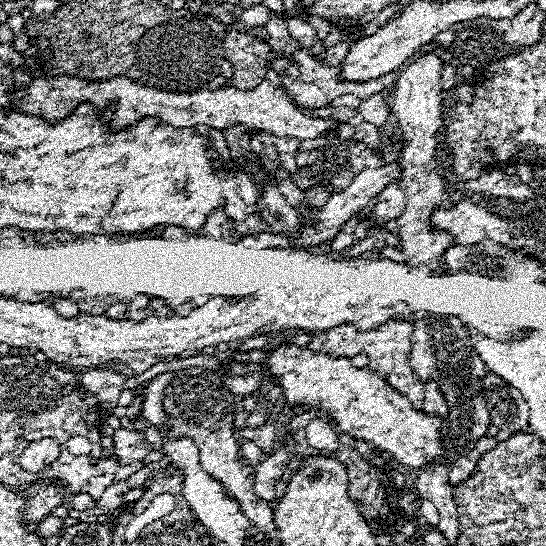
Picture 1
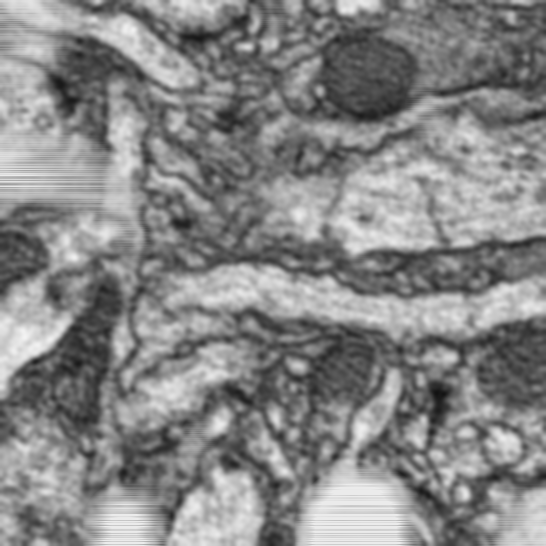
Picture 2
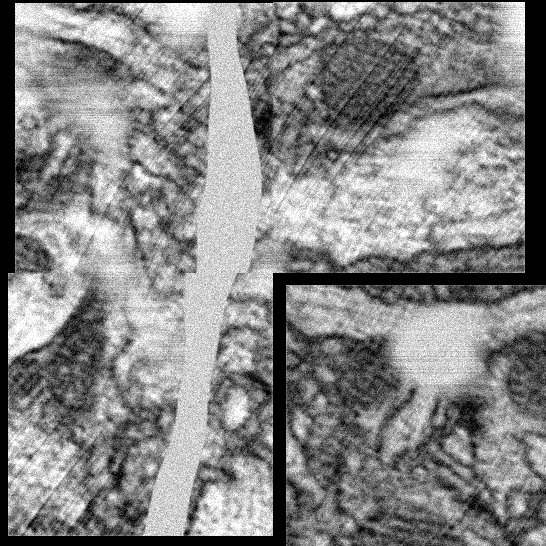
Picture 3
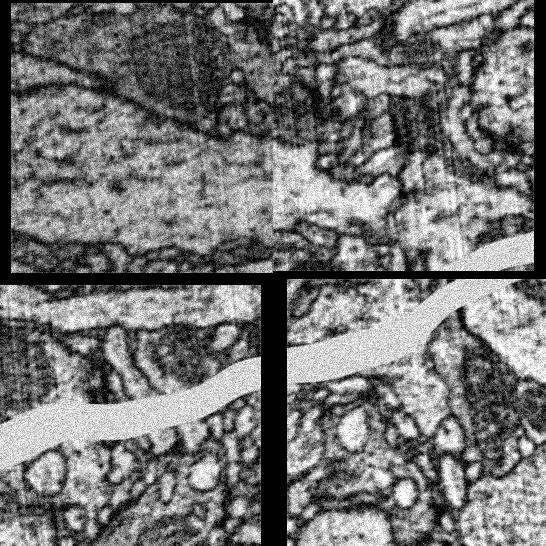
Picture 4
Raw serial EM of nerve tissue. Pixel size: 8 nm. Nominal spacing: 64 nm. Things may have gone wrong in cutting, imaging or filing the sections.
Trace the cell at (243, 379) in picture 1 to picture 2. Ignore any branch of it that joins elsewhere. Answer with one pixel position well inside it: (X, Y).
(296, 366)

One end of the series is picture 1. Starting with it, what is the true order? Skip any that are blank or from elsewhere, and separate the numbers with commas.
1, 2, 3, 4

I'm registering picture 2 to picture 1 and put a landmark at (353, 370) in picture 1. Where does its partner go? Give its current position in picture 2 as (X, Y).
(191, 357)

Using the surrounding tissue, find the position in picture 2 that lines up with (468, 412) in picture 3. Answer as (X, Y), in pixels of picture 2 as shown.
(432, 399)

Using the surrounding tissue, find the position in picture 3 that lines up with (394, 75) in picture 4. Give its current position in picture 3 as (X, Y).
(125, 89)

